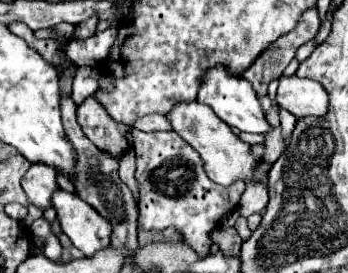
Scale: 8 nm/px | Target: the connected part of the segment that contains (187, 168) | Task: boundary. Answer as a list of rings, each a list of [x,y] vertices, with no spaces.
[[[132,128],[132,140],[134,140],[134,154],[136,154],[136,182],[140,188],[138,226],[144,230],[164,230],[168,226],[174,226],[184,234],[184,242],[190,244],[200,256],[204,256],[210,250],[210,232],[220,224],[222,216],[228,210],[234,210],[238,206],[240,196],[246,188],[242,186],[244,182],[234,182],[232,186],[218,186],[210,182],[198,152],[194,152],[194,148],[186,144],[174,130],[172,132],[140,132]]]

